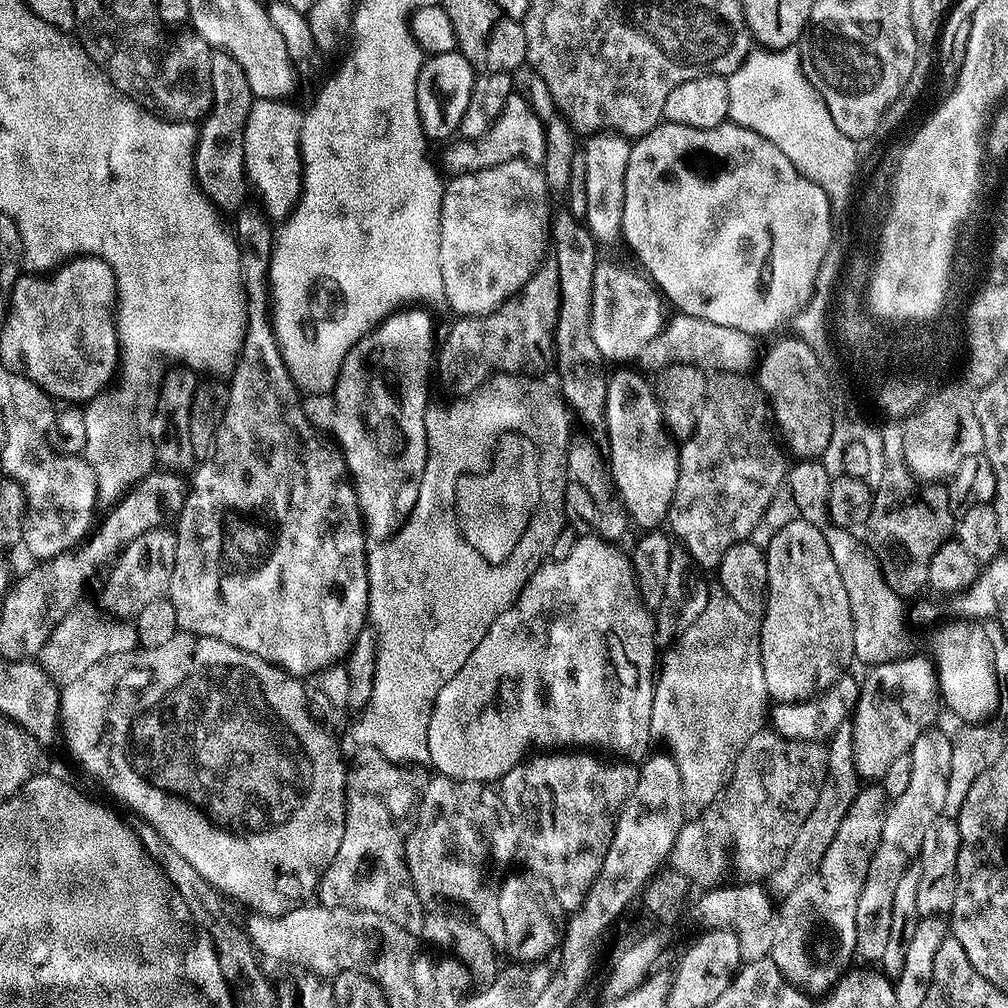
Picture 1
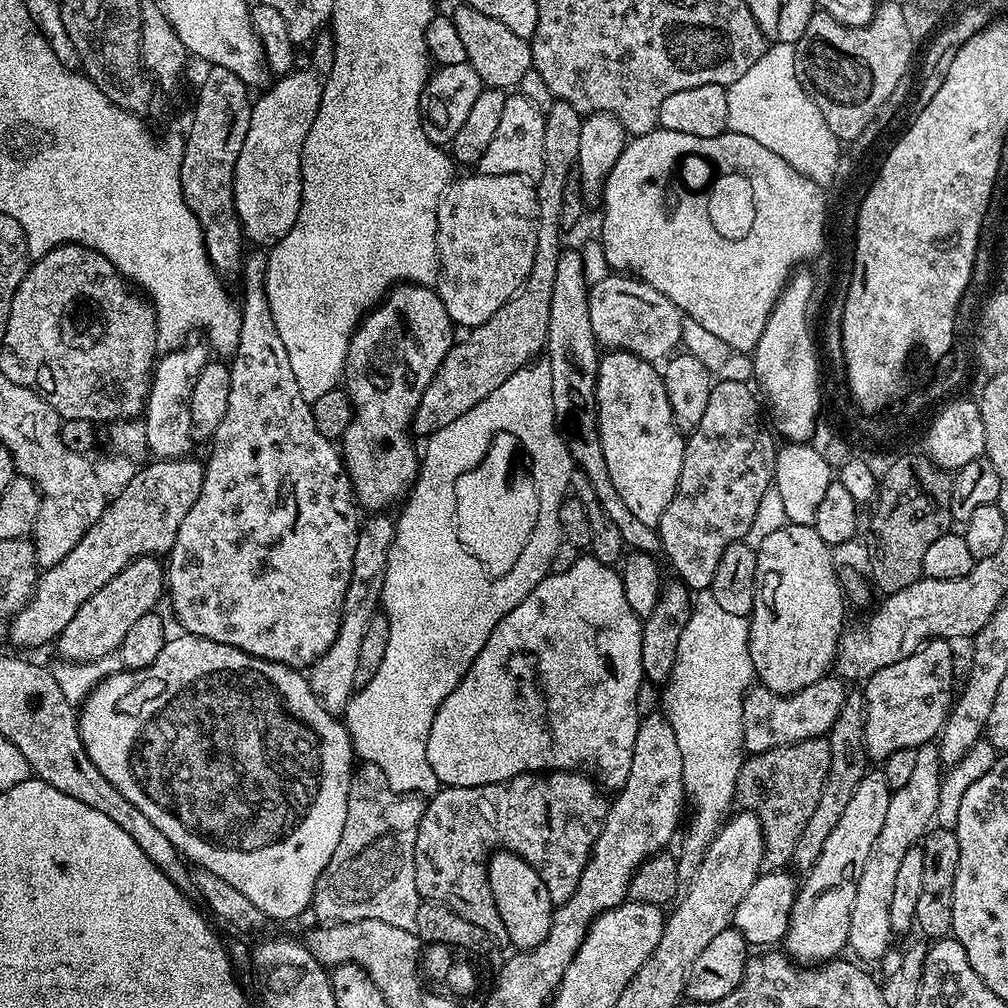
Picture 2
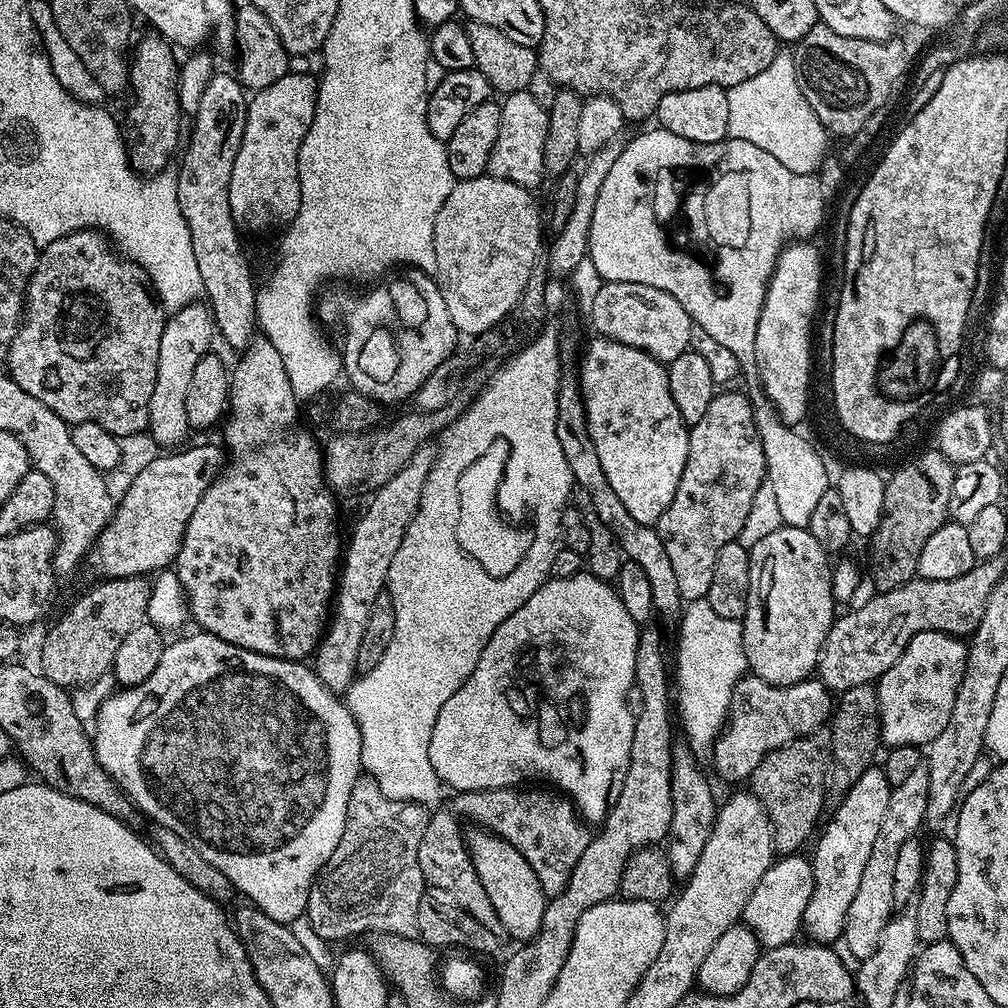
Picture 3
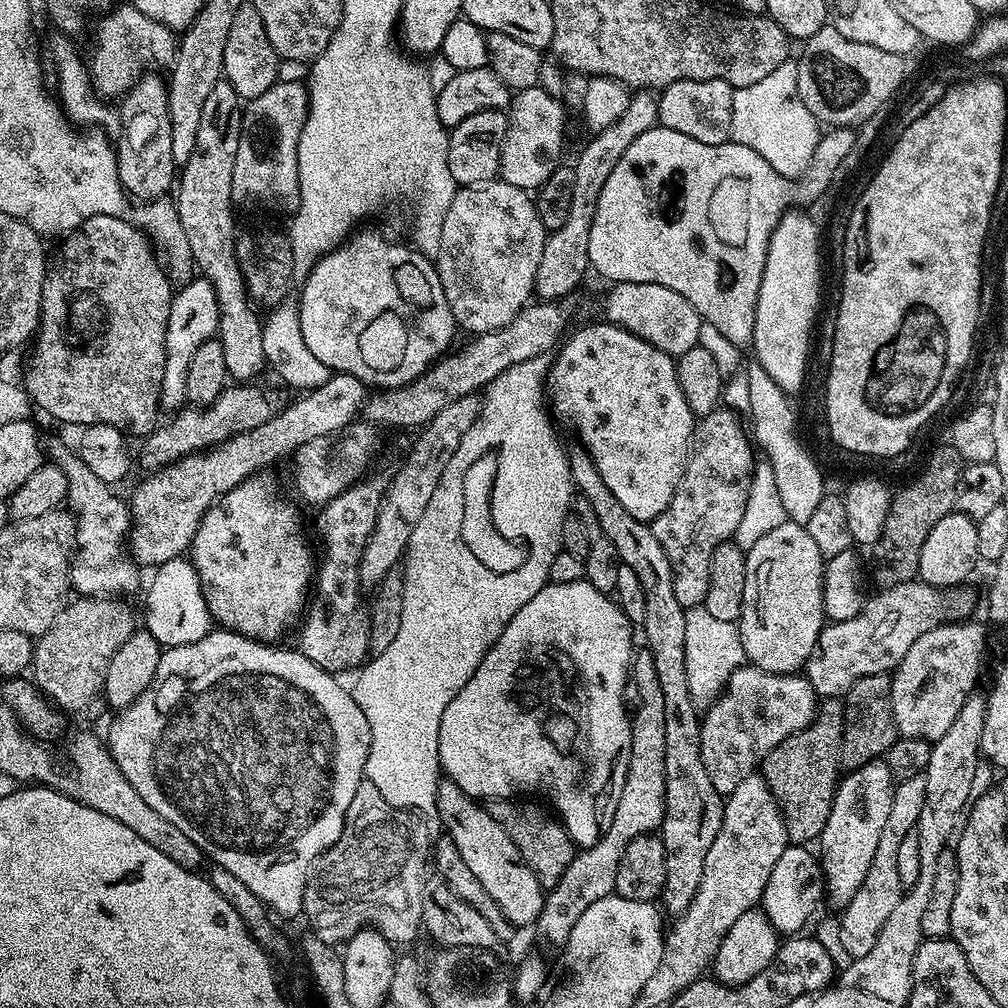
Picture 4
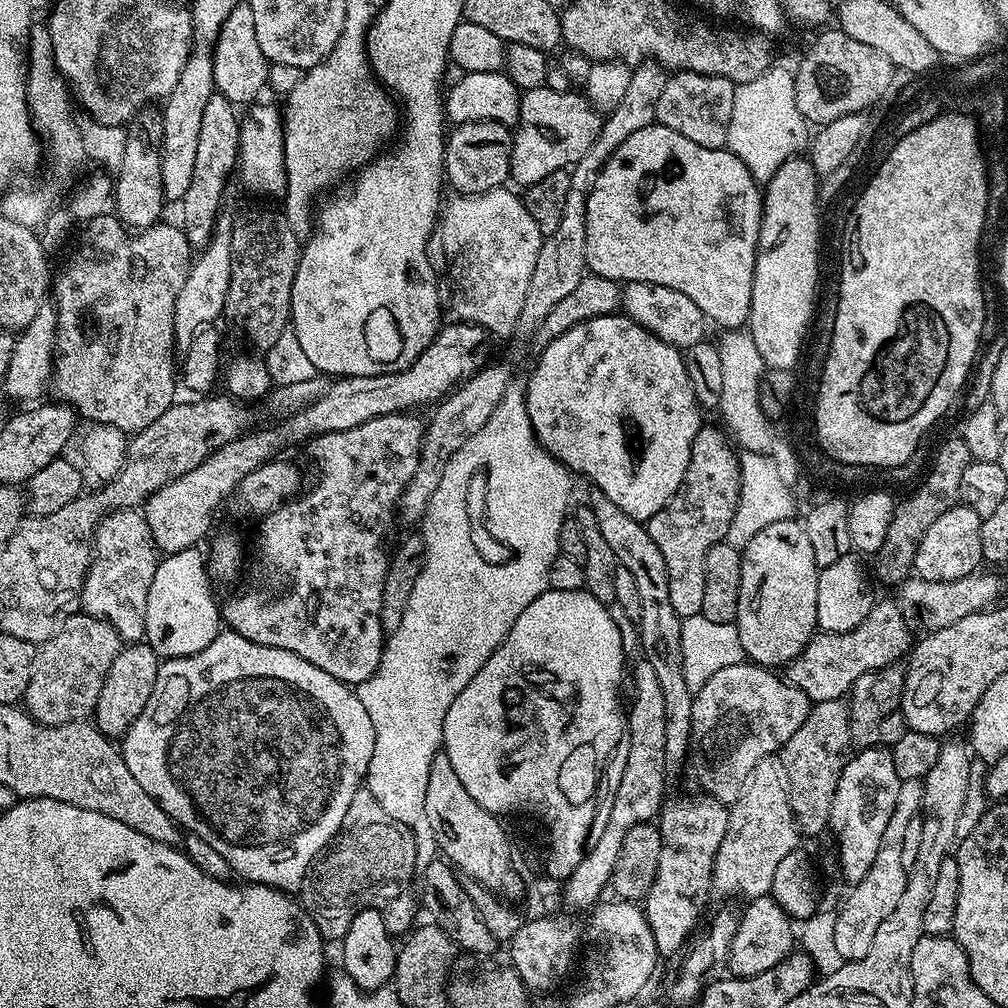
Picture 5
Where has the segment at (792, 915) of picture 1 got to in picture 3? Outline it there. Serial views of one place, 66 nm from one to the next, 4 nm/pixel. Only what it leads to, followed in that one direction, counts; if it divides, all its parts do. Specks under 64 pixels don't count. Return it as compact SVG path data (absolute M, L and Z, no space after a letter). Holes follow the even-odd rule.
M873 766L850 786L846 798L827 817L818 839L815 841L816 853L810 859L814 870L814 894L806 906L804 923L805 933L809 932L816 942L836 942L843 937L846 910L858 894L858 882L862 882L862 869L870 859L870 850L874 847L874 838L878 838L878 829L882 827L882 817L886 815L886 806L890 806L890 794L893 785L886 778L883 767Z

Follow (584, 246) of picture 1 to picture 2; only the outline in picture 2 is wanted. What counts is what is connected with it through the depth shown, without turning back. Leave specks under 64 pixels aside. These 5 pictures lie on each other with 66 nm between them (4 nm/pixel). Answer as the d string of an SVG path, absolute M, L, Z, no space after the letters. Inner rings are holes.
M564 250L558 258L558 271L554 273L554 294L550 298L550 326L544 346L546 362L550 366L550 394L554 398L556 428L562 442L566 442L566 450L573 465L586 474L594 486L606 518L618 528L625 545L637 552L659 553L659 531L634 518L614 487L610 470L606 467L606 458L602 454L600 432L596 428L596 378L602 352L598 347L594 326L590 326L590 279L584 273L584 256L580 252Z

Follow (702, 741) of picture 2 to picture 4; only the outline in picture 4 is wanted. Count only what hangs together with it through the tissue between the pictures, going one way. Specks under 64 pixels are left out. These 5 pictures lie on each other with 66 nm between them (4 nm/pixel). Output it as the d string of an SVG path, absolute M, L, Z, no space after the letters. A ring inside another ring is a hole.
M704 607L686 611L686 678L690 682L692 699L707 706L721 695L730 674L745 663L744 647L736 624L722 622L710 615Z

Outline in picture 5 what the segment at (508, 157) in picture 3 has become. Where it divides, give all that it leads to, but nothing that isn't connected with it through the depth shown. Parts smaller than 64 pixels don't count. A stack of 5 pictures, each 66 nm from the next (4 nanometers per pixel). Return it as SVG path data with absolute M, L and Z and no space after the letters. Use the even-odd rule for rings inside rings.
M529 88L520 98L520 118L514 125L514 135L512 138L512 170L510 173L513 181L517 180L520 186L527 186L534 182L542 182L546 174L554 174L554 170L562 170L569 166L575 166L594 146L594 142L600 134L602 116L597 108L588 101L587 95L580 96L576 90L559 92L549 88Z

